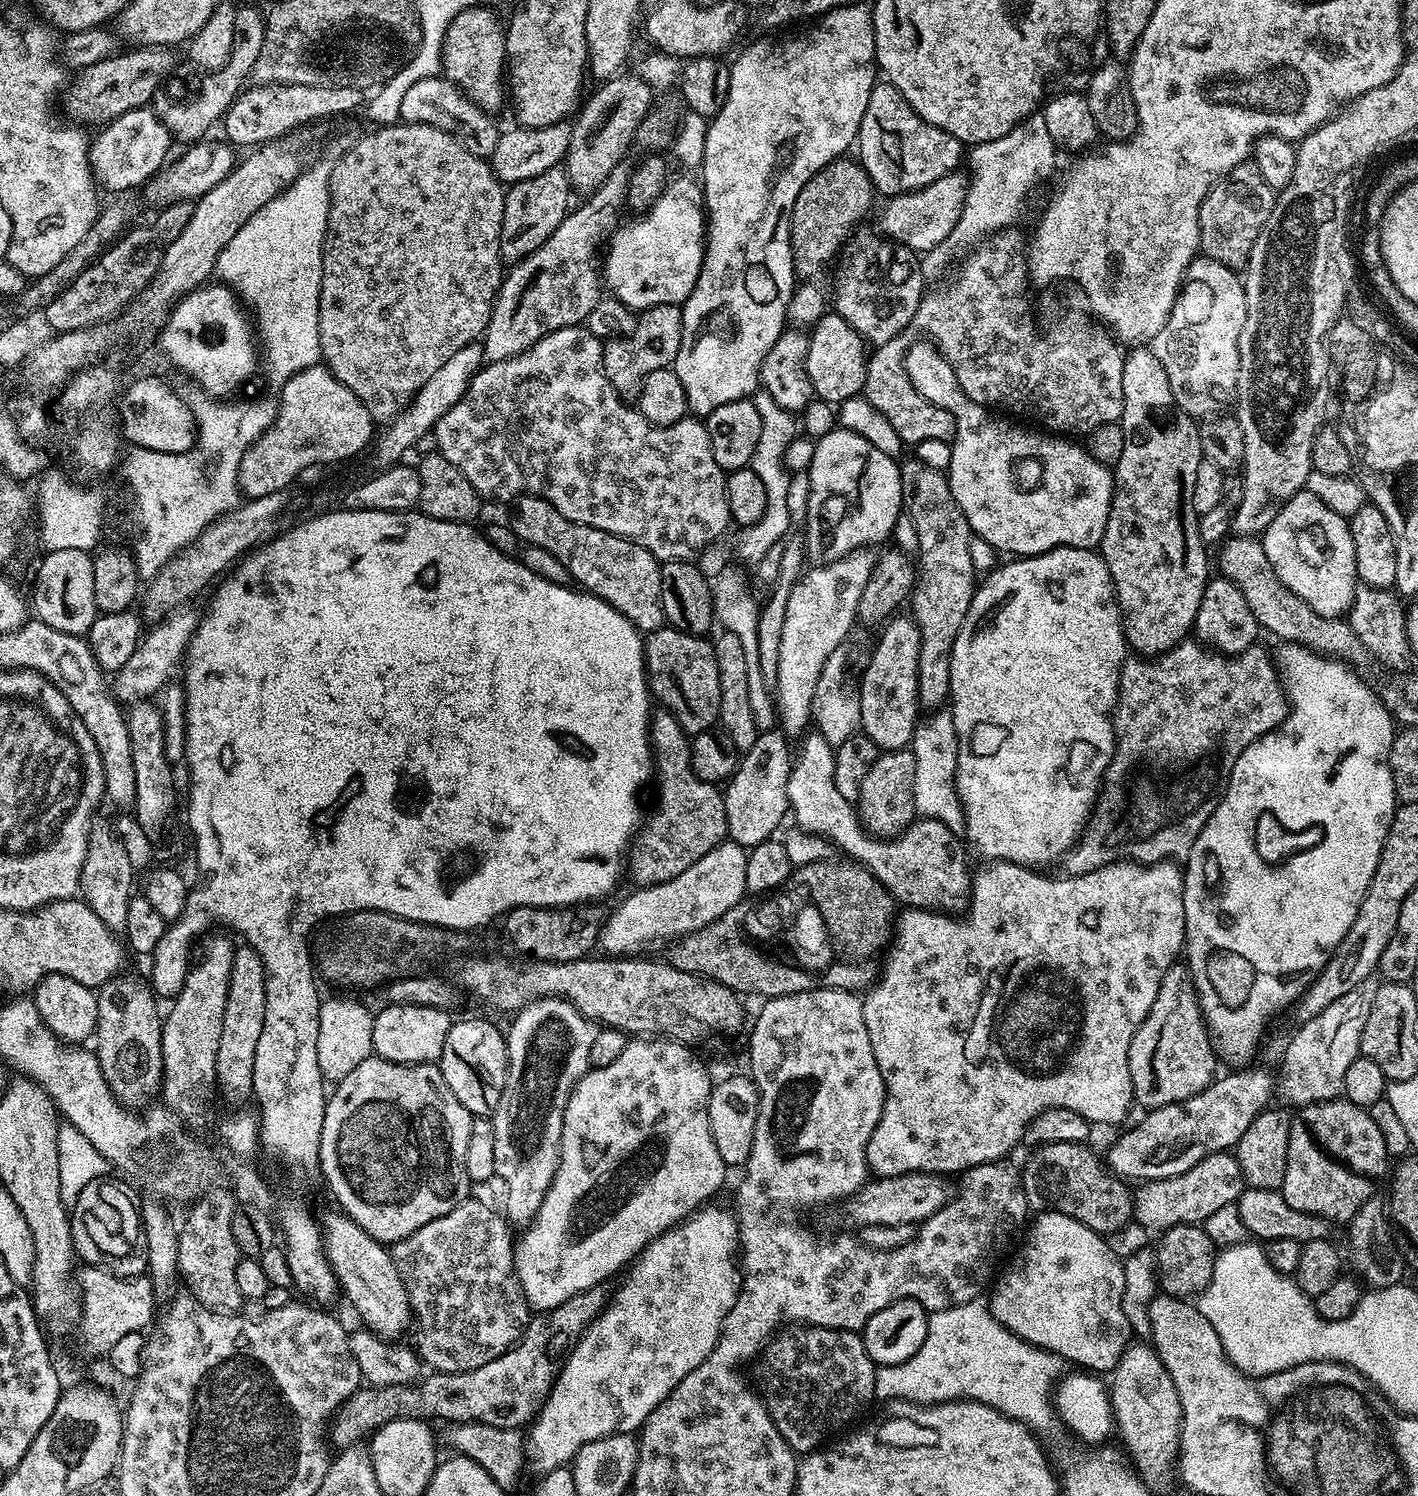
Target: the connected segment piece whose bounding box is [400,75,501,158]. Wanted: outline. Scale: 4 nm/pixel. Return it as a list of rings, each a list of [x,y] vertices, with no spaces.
[[[443,75],[416,78],[405,87],[402,94],[400,120],[405,124],[429,124],[455,136],[470,154],[481,158],[491,157],[501,129],[491,115],[480,108],[464,91]]]

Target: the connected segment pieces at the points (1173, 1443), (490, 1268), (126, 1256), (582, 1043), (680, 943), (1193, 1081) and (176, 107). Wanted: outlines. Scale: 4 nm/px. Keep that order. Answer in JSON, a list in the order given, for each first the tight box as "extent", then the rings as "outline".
[{"extent":[1110,1343,1181,1478],"outline":[[[1129,1343],[1116,1367],[1110,1373],[1110,1397],[1115,1431],[1120,1431],[1135,1469],[1143,1476],[1156,1478],[1164,1475],[1172,1466],[1180,1449],[1180,1397],[1181,1389],[1174,1386],[1166,1366],[1160,1360],[1160,1353],[1148,1344]]]},{"extent":[391,1198,530,1372],"outline":[[[469,1198],[454,1210],[450,1210],[450,1214],[446,1214],[426,1226],[422,1226],[414,1235],[408,1236],[404,1240],[398,1240],[395,1244],[391,1245],[392,1261],[402,1278],[402,1282],[406,1286],[408,1306],[412,1309],[414,1317],[414,1332],[416,1328],[416,1344],[414,1343],[414,1348],[421,1361],[427,1367],[429,1364],[429,1369],[438,1372],[469,1372],[470,1370],[478,1370],[478,1366],[486,1366],[486,1362],[494,1362],[494,1358],[498,1358],[510,1351],[517,1340],[524,1335],[524,1329],[528,1326],[530,1305],[524,1296],[520,1280],[516,1276],[514,1238],[512,1240],[511,1234],[508,1233],[508,1228],[510,1229],[509,1221],[499,1211],[497,1212],[492,1208],[487,1208],[480,1200]]]},{"extent":[71,1178,147,1276],"outline":[[[101,1178],[86,1182],[82,1194],[71,1205],[72,1247],[88,1266],[107,1268],[115,1276],[139,1276],[147,1269],[146,1234],[140,1217],[141,1205],[135,1200],[133,1189],[123,1179]]]},{"extent":[490,998,598,1226],"outline":[[[559,998],[536,1000],[511,1020],[512,1025],[506,1028],[506,1086],[490,1119],[494,1126],[496,1176],[508,1191],[503,1211],[513,1225],[527,1226],[536,1219],[560,1165],[566,1106],[576,1083],[589,1071],[590,1042],[594,1042],[598,1028],[567,1000]]]},{"extent":[670,906,810,998],"outline":[[[740,906],[732,908],[705,928],[675,941],[670,948],[672,967],[683,972],[691,972],[701,978],[716,980],[737,994],[753,992],[754,995],[760,996],[759,998],[789,996],[807,989],[810,986],[810,980],[804,971],[760,956],[752,945],[742,944],[739,924],[744,916],[743,910],[744,908]]]},{"extent":[1128,962,1217,1110],"outline":[[[1175,962],[1162,974],[1158,998],[1154,998],[1150,1014],[1130,1042],[1128,1065],[1135,1103],[1139,1107],[1141,1104],[1141,1109],[1151,1110],[1188,1100],[1208,1087],[1217,1075],[1215,1055],[1214,1040],[1200,1008],[1192,972],[1187,963]]]},{"extent":[154,7,265,142],"outline":[[[237,7],[234,18],[234,50],[230,50],[230,62],[222,66],[222,70],[207,74],[193,75],[193,80],[164,81],[154,97],[154,111],[158,119],[168,127],[177,141],[196,142],[207,137],[212,123],[219,121],[249,83],[254,62],[258,62],[258,54],[262,50],[265,17],[256,8]]]}]

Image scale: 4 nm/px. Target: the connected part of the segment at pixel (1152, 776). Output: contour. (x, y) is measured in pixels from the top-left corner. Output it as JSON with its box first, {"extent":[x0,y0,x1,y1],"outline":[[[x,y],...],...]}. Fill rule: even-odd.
{"extent":[1063,638,1290,876],"outline":[[[1185,638],[1175,644],[1169,652],[1162,652],[1159,656],[1145,658],[1139,654],[1132,654],[1125,659],[1120,671],[1120,691],[1116,694],[1116,707],[1112,716],[1112,728],[1116,731],[1116,749],[1112,760],[1108,763],[1104,779],[1100,781],[1100,791],[1096,794],[1095,803],[1092,805],[1092,813],[1088,823],[1084,825],[1079,840],[1063,853],[1064,872],[1070,876],[1081,876],[1087,872],[1093,872],[1099,868],[1106,868],[1111,864],[1121,862],[1135,862],[1143,866],[1158,864],[1161,862],[1180,862],[1188,857],[1198,834],[1206,826],[1212,811],[1218,806],[1218,802],[1224,797],[1228,788],[1228,779],[1234,770],[1234,762],[1255,740],[1261,740],[1268,732],[1273,732],[1290,711],[1290,699],[1286,691],[1286,684],[1278,671],[1275,659],[1268,657],[1268,652],[1261,646],[1247,648],[1245,652],[1225,654],[1215,651],[1203,643],[1192,638]]]}

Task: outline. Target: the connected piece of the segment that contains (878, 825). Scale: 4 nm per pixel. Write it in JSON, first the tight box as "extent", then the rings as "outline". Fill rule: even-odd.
{"extent":[858,747,917,838],"outline":[[[911,747],[881,751],[880,757],[870,766],[870,774],[866,774],[862,782],[858,815],[869,833],[881,838],[894,838],[907,830],[917,819],[914,806],[914,754]]]}

